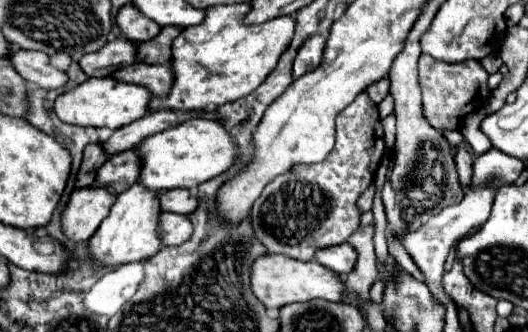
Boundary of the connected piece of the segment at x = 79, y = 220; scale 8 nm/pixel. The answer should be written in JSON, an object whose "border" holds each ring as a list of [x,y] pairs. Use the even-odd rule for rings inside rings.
{"border":[[[83,187],[71,195],[63,213],[63,233],[73,241],[87,241],[99,229],[103,217],[115,203],[115,193],[107,187]]]}

